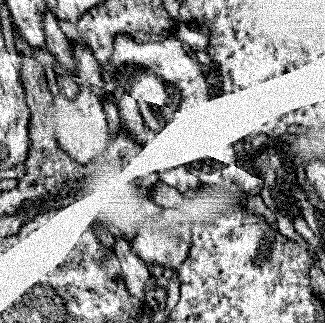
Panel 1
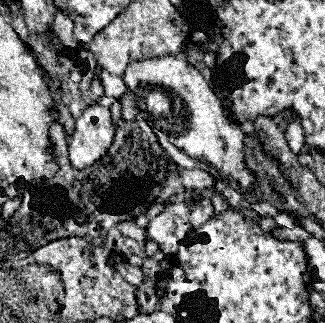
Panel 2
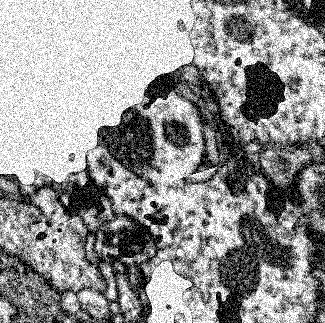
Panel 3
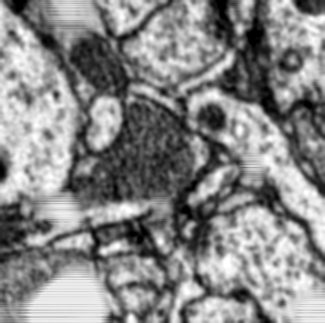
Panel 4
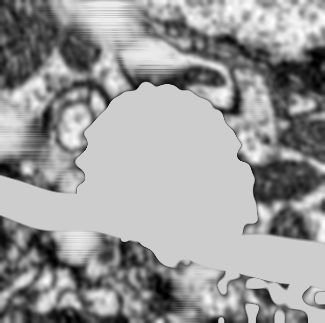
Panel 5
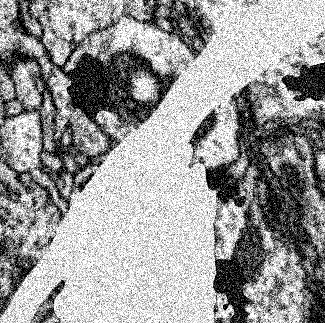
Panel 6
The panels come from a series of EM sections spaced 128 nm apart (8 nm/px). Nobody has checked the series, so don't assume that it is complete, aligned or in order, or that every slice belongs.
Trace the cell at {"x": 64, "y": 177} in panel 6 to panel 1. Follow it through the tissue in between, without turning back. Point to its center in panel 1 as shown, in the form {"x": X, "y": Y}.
{"x": 135, "y": 272}

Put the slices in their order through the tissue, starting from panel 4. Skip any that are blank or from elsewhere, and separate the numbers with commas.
4, 2, 1, 6, 3, 5

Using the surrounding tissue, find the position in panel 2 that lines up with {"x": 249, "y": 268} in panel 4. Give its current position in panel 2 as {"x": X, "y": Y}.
{"x": 231, "y": 291}

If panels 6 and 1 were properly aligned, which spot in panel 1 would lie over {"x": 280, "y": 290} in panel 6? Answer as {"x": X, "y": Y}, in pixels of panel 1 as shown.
{"x": 291, "y": 291}

